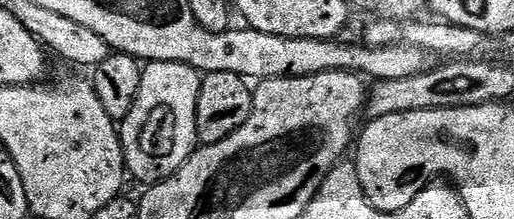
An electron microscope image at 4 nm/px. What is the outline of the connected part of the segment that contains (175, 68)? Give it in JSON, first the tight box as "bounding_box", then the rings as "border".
{"bounding_box":[120,62,203,184],"border":[[[147,62],[142,71],[140,92],[136,92],[136,104],[132,112],[120,124],[122,151],[126,157],[126,169],[131,179],[139,178],[145,184],[163,182],[170,178],[190,159],[199,145],[196,132],[196,104],[200,96],[203,75],[188,64],[179,62]]]}

